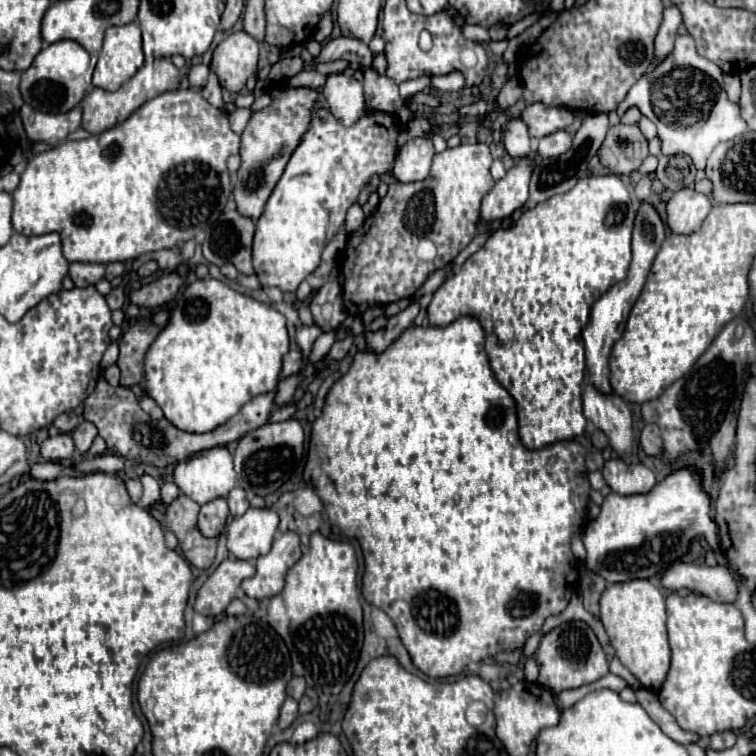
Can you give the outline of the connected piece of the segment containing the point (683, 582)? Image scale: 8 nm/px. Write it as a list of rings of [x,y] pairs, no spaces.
[[[674,562],[668,566],[660,578],[660,584],[666,590],[690,588],[692,592],[704,594],[716,602],[734,602],[736,600],[736,580],[724,566],[698,566],[690,562]]]

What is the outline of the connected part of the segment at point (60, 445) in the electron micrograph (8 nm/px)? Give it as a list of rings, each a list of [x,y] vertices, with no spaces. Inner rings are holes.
[[[54,434],[40,446],[40,454],[46,460],[70,460],[74,454],[74,442],[70,434]]]

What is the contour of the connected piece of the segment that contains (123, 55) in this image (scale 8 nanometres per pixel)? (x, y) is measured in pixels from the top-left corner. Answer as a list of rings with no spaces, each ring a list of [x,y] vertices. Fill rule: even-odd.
[[[138,22],[110,26],[94,70],[94,86],[102,90],[118,90],[144,62],[142,36]]]

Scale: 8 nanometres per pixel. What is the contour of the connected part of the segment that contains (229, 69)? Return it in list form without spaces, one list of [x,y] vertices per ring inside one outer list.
[[[232,32],[224,38],[212,56],[212,68],[220,78],[220,86],[236,94],[246,86],[246,80],[256,72],[260,42],[248,32]]]

